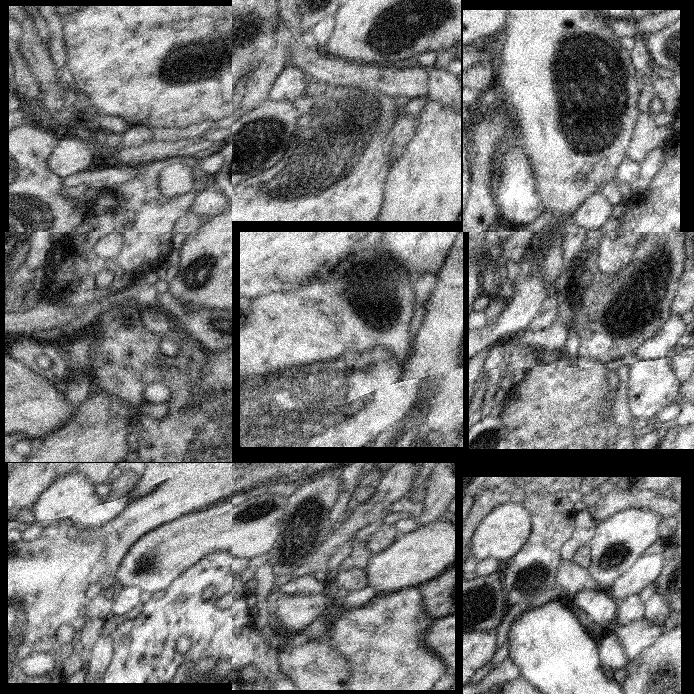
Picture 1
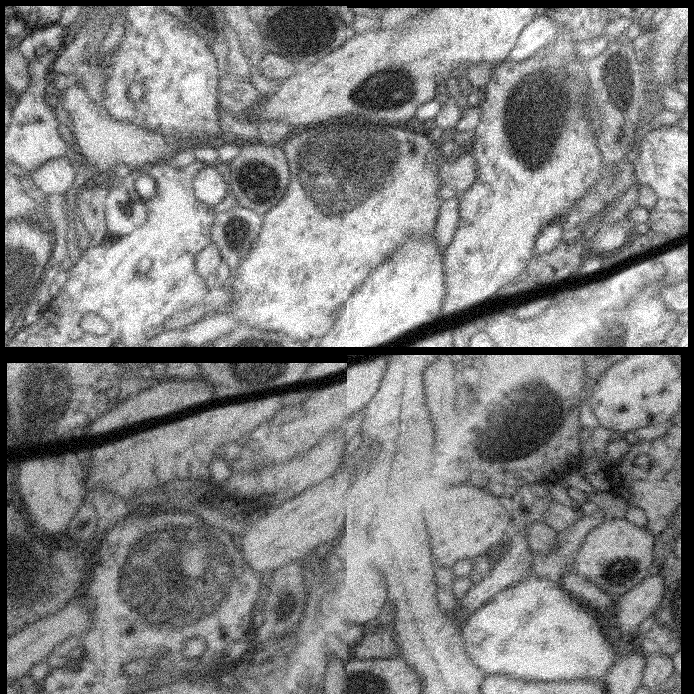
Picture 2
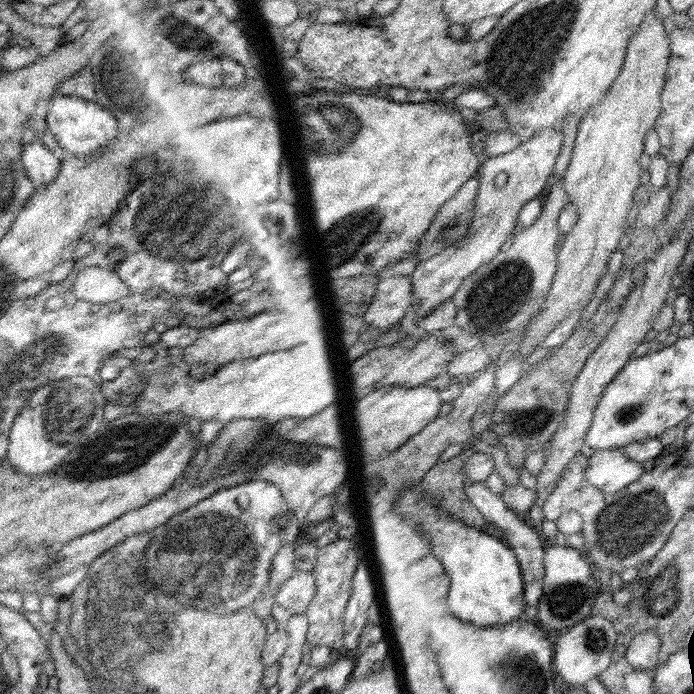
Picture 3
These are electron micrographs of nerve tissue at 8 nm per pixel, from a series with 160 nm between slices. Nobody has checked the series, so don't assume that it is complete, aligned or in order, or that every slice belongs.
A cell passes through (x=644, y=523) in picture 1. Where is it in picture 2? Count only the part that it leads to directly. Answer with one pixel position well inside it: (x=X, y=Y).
(x=617, y=554)

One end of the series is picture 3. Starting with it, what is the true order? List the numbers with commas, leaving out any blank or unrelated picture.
3, 2, 1

